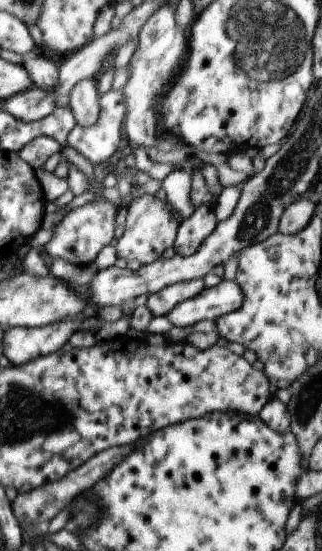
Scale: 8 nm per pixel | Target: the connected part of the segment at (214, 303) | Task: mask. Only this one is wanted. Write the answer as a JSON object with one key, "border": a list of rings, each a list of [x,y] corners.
{"border":[[[223,278],[218,285],[204,288],[196,297],[182,300],[165,317],[176,327],[190,328],[200,320],[216,321],[220,316],[237,311],[244,300],[241,285],[235,279]]]}

